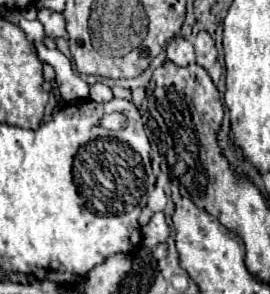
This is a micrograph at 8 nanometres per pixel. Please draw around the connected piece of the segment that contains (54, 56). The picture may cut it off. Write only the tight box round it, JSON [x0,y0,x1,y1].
[36,46,88,102]

